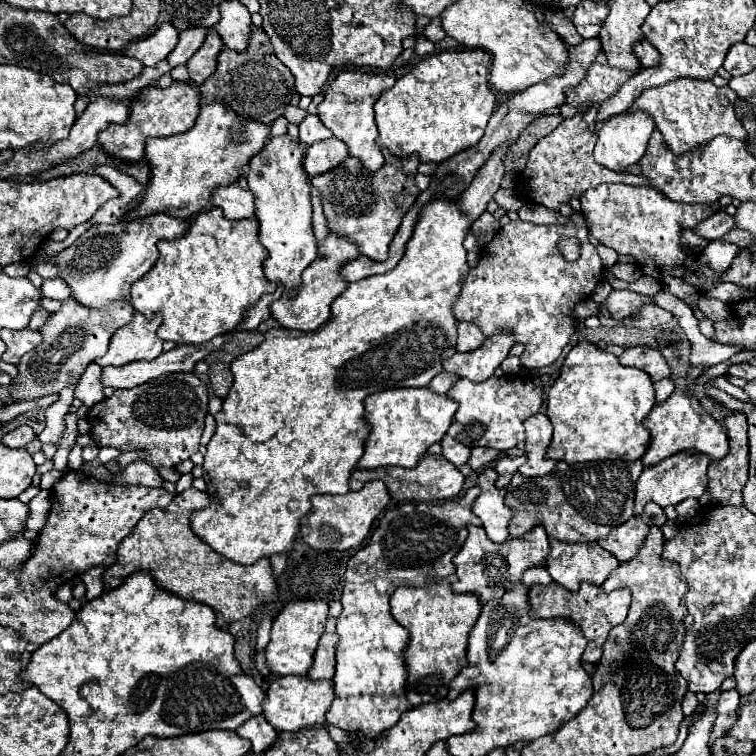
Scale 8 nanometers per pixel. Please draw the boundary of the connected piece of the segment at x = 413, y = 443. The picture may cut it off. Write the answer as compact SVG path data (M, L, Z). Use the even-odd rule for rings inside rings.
M392 388L372 394L364 400L364 416L370 426L370 436L364 442L364 454L358 462L360 470L372 470L378 466L402 466L412 468L426 448L440 442L452 424L458 410L458 402L444 394L436 394L430 388Z

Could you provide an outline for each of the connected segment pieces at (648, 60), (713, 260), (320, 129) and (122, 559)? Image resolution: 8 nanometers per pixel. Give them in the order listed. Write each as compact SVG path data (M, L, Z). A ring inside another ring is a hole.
M640 40L640 42L634 44L634 54L636 54L638 62L640 62L644 68L658 66L658 62L660 62L658 50L656 50L650 42L646 42L646 40Z
M712 240L704 250L702 250L702 262L710 264L714 270L726 270L730 268L730 262L734 260L738 252L738 246L732 242L722 242L722 240Z
M306 116L300 124L300 142L304 144L312 144L312 142L318 142L318 140L324 140L324 138L330 138L332 132L322 124L322 120L318 116Z
M188 488L176 494L166 508L154 508L136 524L130 536L122 542L116 554L116 562L108 566L102 574L106 590L114 590L128 574L138 570L148 570L162 590L172 590L172 594L184 600L196 600L210 606L220 622L236 622L254 612L256 606L276 600L276 580L270 570L270 560L262 558L252 566L236 564L222 554L206 546L190 530L190 514L208 506L210 498L206 492Z

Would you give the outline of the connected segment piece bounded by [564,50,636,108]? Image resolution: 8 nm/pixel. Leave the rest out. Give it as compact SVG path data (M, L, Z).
M600 50L600 54L596 56L594 64L588 68L584 80L580 82L580 86L576 86L574 90L566 90L566 104L568 106L592 106L592 104L602 104L606 102L628 78L632 78L636 72L630 70L620 70L620 68L612 68L606 62L606 54L604 50Z

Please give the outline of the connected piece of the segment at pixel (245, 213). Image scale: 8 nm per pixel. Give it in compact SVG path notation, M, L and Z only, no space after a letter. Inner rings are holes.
M236 184L232 186L220 186L212 194L212 204L224 210L224 216L230 220L240 220L240 218L252 218L256 214L254 206L254 194L250 190L244 190Z

